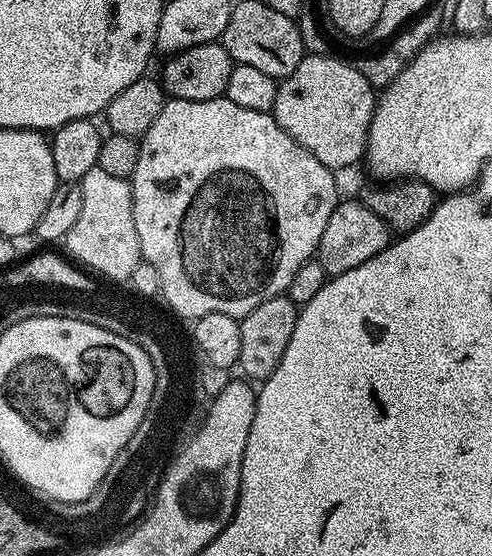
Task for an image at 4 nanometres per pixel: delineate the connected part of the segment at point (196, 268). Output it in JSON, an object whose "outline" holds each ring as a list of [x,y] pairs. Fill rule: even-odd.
{"outline":[[[226,95],[218,96],[205,102],[192,100],[168,99],[164,103],[161,114],[157,114],[153,126],[139,140],[137,154],[137,170],[131,175],[131,197],[133,198],[133,222],[137,226],[137,238],[141,242],[143,260],[153,264],[159,275],[159,292],[161,300],[170,311],[184,316],[188,322],[200,320],[205,314],[229,314],[241,318],[253,310],[253,306],[261,306],[265,298],[282,296],[287,291],[289,282],[293,282],[293,274],[301,270],[305,261],[316,255],[316,248],[321,242],[321,234],[328,225],[329,216],[341,194],[335,189],[336,173],[326,168],[309,150],[305,150],[294,138],[275,121],[271,112],[261,110],[244,110],[237,102],[229,102]]]}

